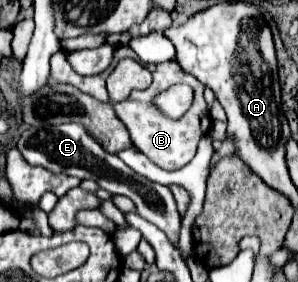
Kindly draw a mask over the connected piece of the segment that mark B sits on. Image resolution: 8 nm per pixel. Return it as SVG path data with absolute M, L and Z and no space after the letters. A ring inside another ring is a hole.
M166 61L166 63L158 63L158 65L146 65L146 69L150 69L150 73L154 77L150 89L134 91L134 99L128 99L128 103L114 105L114 111L116 111L118 119L128 127L132 143L136 145L138 151L142 151L160 169L176 171L176 169L182 169L186 163L192 161L192 157L196 155L198 141L210 131L210 125L212 125L208 105L204 101L204 85L196 77L184 73L182 67L176 61ZM174 83L188 83L194 89L192 105L180 119L168 119L152 103L152 99L158 93L172 87Z

